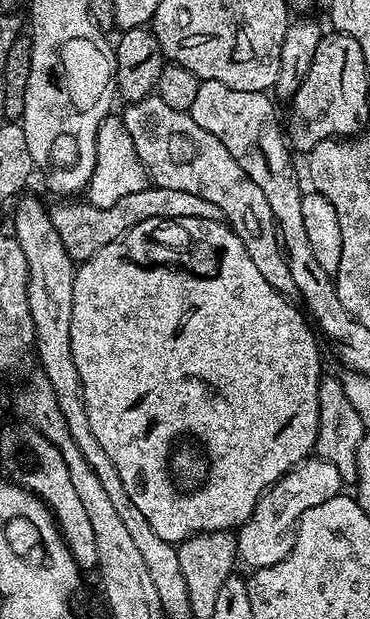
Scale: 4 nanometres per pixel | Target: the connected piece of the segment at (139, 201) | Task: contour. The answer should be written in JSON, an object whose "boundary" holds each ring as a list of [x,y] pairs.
{"boundary":[[[148,185],[145,190],[136,193],[129,193],[121,198],[109,209],[97,209],[86,201],[61,201],[56,208],[53,207],[51,220],[54,228],[57,229],[58,236],[61,237],[62,244],[65,245],[66,252],[71,259],[77,263],[91,259],[104,248],[111,244],[129,228],[133,228],[141,221],[151,219],[180,219],[181,217],[198,217],[201,220],[220,220],[222,215],[217,205],[210,204],[203,197],[198,197],[195,193],[182,192],[181,189],[165,189]]]}

